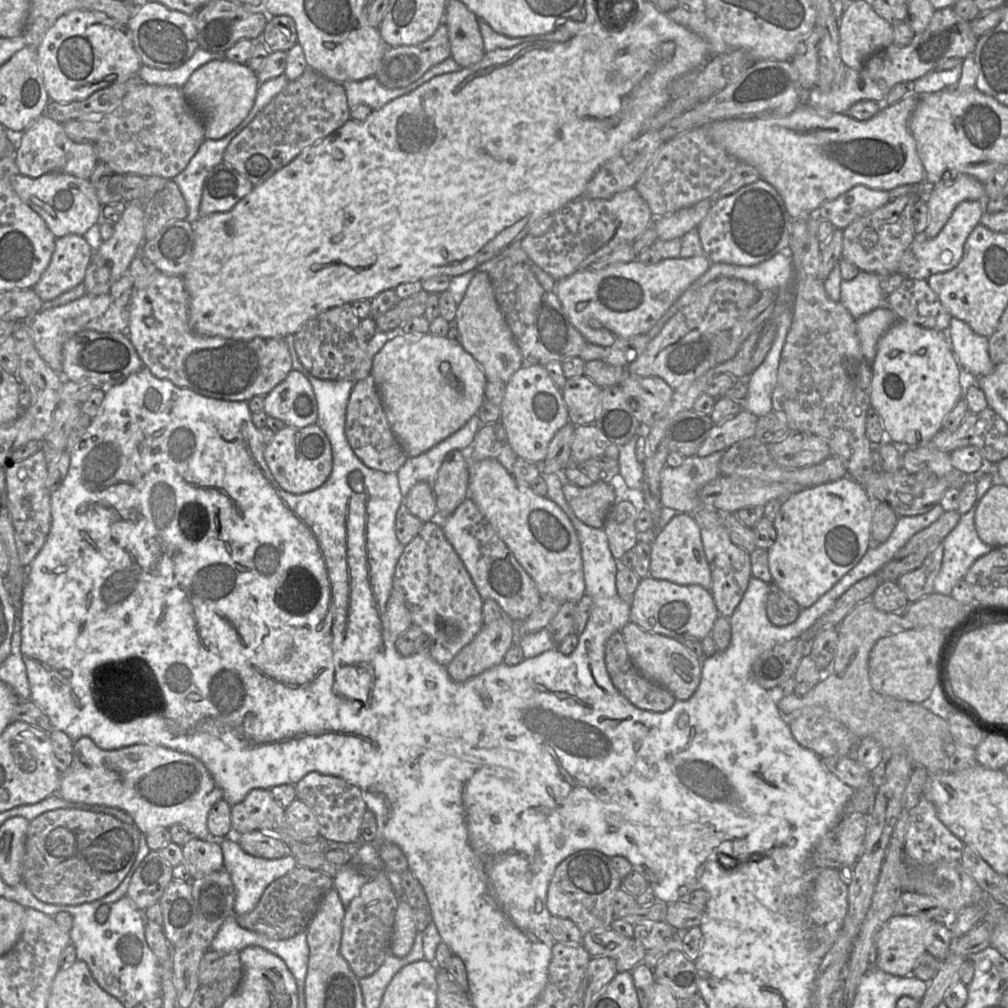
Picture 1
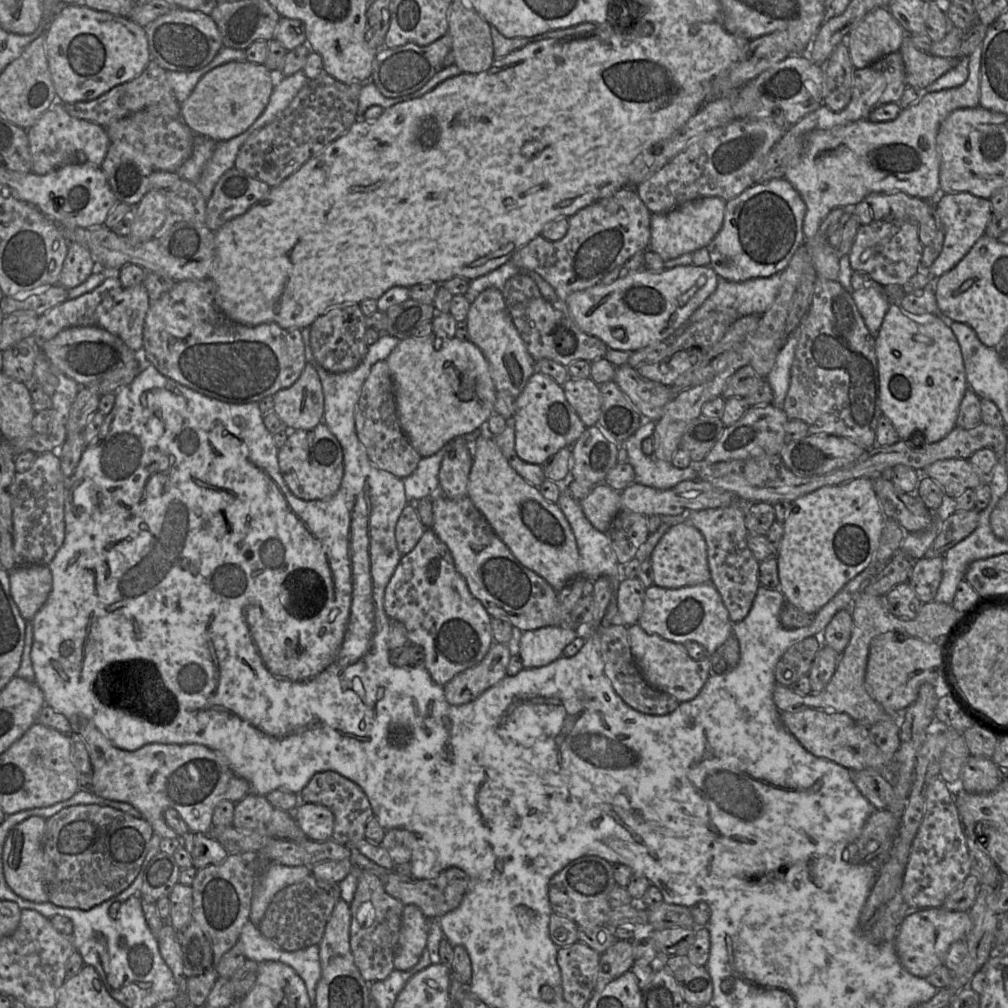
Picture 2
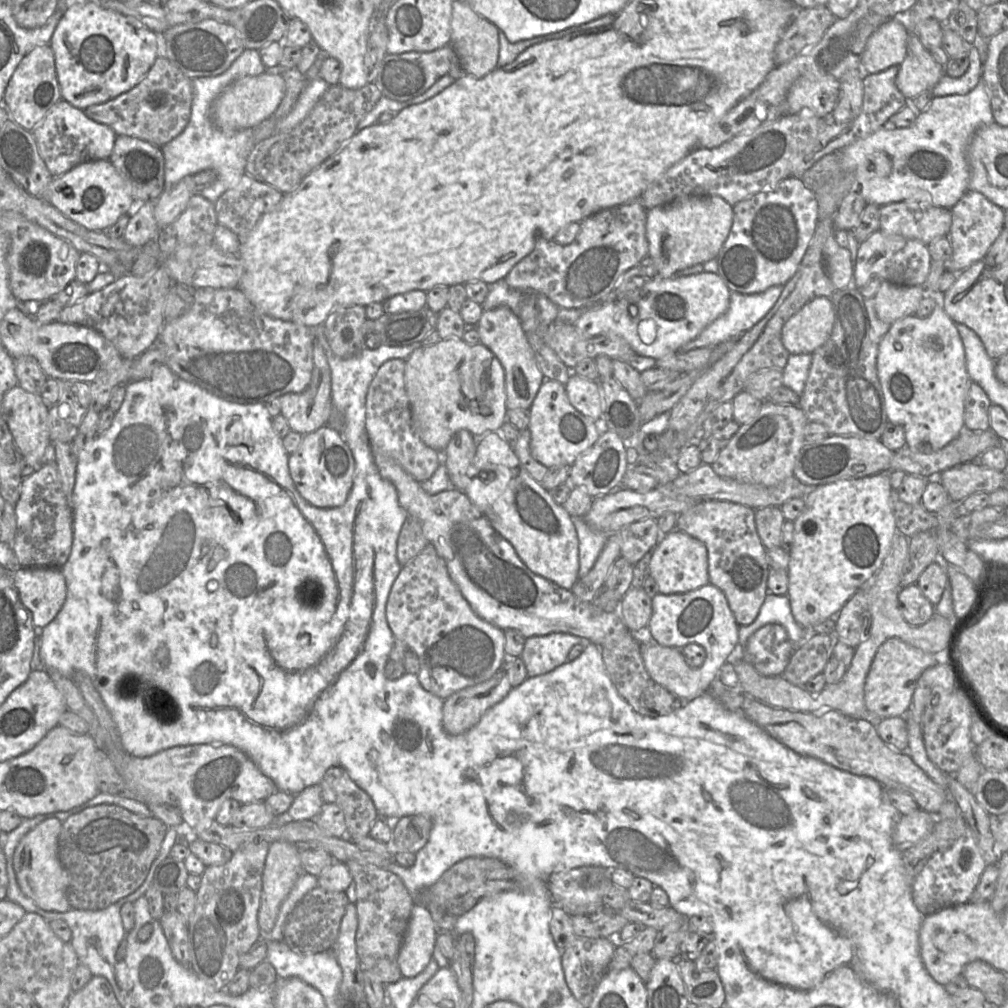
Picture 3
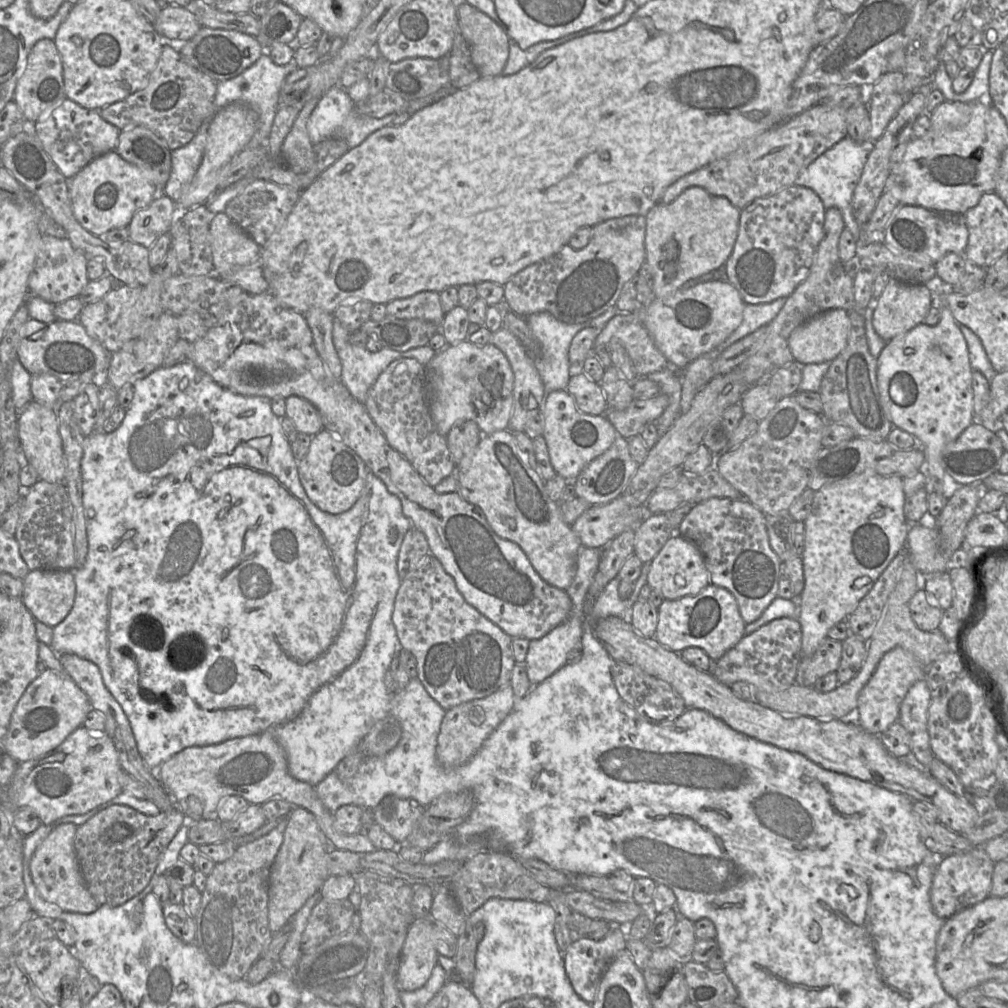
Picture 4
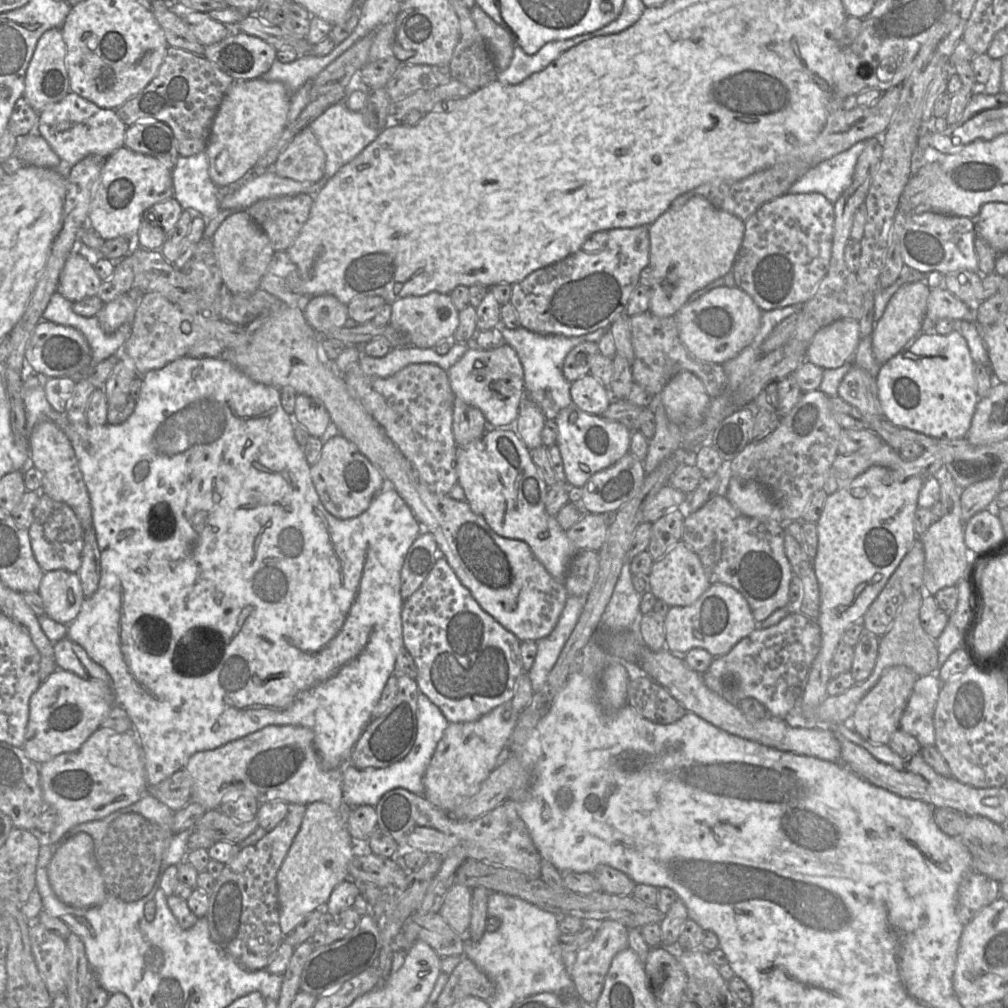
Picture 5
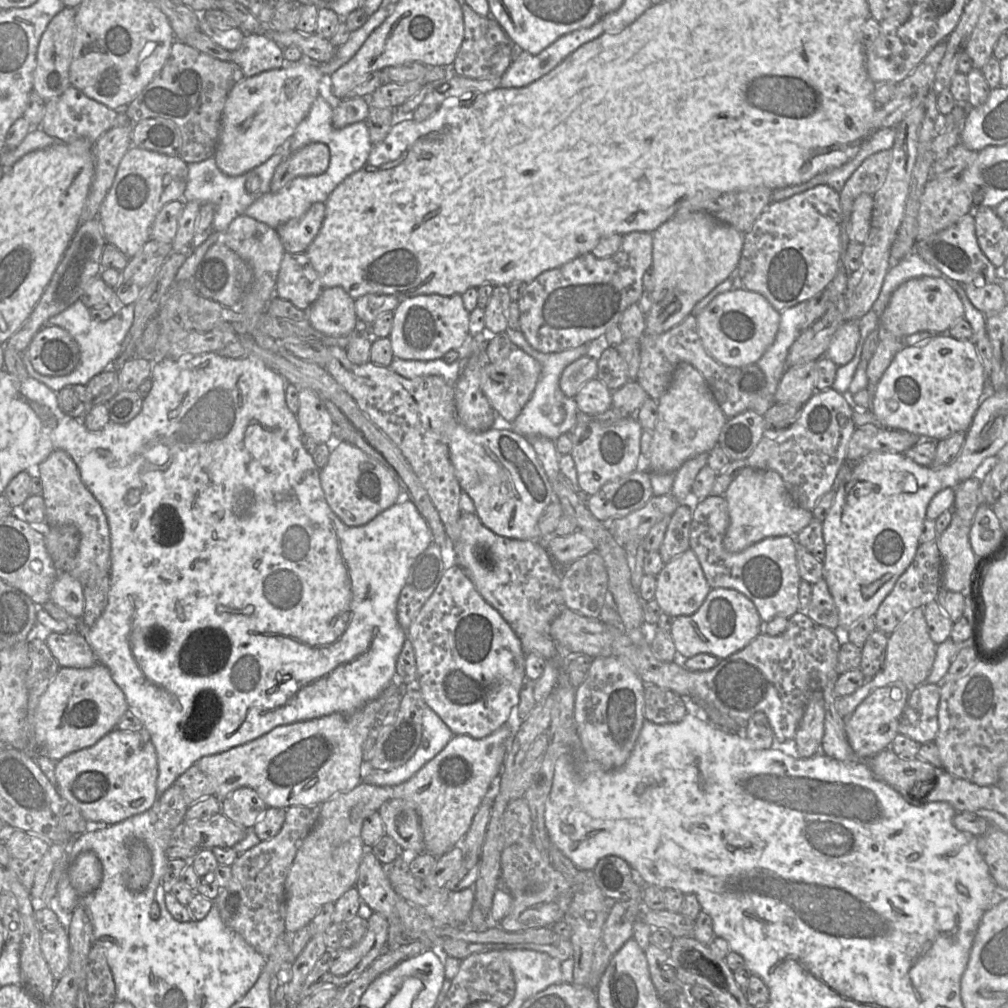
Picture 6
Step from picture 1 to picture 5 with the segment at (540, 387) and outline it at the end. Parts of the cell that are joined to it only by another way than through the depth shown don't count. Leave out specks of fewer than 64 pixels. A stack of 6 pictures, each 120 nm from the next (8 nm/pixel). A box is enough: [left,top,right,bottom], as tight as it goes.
[554,403,632,488]

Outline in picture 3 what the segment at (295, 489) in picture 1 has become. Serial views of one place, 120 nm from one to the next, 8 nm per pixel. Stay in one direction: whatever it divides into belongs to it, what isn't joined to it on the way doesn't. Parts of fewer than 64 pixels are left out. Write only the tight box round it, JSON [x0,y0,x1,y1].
[288,424,355,507]

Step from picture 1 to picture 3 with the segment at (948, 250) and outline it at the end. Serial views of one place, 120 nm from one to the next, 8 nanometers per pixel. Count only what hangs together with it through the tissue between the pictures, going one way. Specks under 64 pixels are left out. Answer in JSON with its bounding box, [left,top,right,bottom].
[944,190,1005,273]

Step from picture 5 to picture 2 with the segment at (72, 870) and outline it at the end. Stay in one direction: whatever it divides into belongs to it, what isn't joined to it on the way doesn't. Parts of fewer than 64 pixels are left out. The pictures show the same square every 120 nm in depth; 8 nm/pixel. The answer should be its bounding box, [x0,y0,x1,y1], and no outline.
[2,816,56,903]

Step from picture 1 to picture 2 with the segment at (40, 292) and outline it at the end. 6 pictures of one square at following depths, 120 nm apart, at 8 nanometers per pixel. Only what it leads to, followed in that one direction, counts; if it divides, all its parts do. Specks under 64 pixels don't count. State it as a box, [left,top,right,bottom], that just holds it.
[57,242,94,289]

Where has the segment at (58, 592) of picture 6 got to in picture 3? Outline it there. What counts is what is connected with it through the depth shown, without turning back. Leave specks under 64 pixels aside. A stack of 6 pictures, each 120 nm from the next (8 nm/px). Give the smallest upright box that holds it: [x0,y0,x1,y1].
[12,567,67,626]

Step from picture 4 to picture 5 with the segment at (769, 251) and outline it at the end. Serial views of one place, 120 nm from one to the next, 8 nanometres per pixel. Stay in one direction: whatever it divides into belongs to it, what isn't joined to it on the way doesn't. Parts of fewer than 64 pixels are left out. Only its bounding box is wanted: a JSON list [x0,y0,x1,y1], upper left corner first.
[732,193,834,311]

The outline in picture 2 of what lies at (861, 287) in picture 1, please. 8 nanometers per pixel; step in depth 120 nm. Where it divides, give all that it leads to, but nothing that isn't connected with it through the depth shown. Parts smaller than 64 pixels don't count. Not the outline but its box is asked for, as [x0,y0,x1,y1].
[850,284,890,335]

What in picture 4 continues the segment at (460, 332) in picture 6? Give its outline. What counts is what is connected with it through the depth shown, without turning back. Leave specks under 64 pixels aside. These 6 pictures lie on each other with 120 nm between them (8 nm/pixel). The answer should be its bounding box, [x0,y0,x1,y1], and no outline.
[386,291,445,327]

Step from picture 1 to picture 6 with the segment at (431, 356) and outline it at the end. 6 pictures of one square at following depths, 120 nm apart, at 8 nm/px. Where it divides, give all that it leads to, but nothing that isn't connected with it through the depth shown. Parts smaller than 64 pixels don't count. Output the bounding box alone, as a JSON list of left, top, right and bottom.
[480,347,541,423]

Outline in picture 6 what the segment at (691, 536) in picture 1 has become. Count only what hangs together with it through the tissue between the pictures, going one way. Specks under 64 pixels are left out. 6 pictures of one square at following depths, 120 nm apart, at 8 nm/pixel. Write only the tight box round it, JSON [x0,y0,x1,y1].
[654,548,711,617]

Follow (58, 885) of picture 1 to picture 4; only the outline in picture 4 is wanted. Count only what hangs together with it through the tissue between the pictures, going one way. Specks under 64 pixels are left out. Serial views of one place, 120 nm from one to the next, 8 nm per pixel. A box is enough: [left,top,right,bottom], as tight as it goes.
[74,804,185,906]

